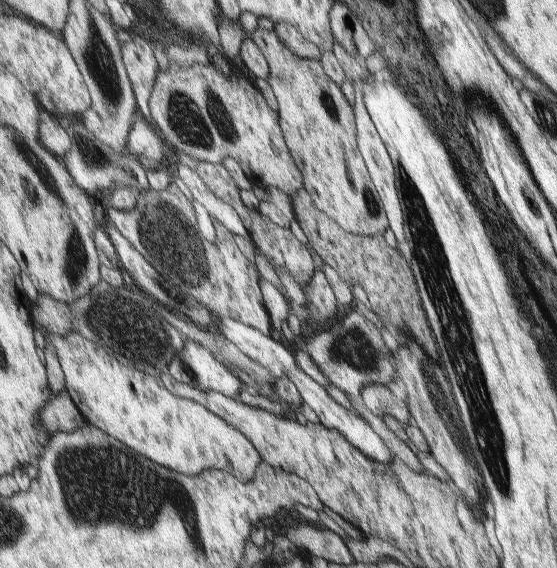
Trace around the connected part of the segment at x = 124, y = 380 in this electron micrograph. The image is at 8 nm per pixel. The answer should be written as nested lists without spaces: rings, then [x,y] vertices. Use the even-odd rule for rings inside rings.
[[[46,331],[44,335],[56,344],[68,391],[92,425],[115,435],[136,452],[180,470],[182,474],[198,476],[207,470],[218,469],[235,474],[244,484],[254,480],[260,455],[250,440],[227,419],[194,398],[174,394],[163,383],[163,377],[129,367],[83,334],[72,331],[68,336],[60,336]]]

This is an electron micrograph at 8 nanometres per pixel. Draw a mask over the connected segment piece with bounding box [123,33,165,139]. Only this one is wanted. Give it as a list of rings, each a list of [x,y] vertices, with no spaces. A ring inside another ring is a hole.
[[[138,33],[132,42],[125,44],[123,53],[125,54],[125,63],[137,94],[139,111],[144,114],[144,118],[146,118],[146,120],[160,132],[160,136],[165,139],[164,133],[155,122],[150,108],[152,96],[154,96],[154,88],[156,88],[154,85],[155,76],[158,72],[150,41],[146,40],[146,38],[142,38],[142,35]]]

